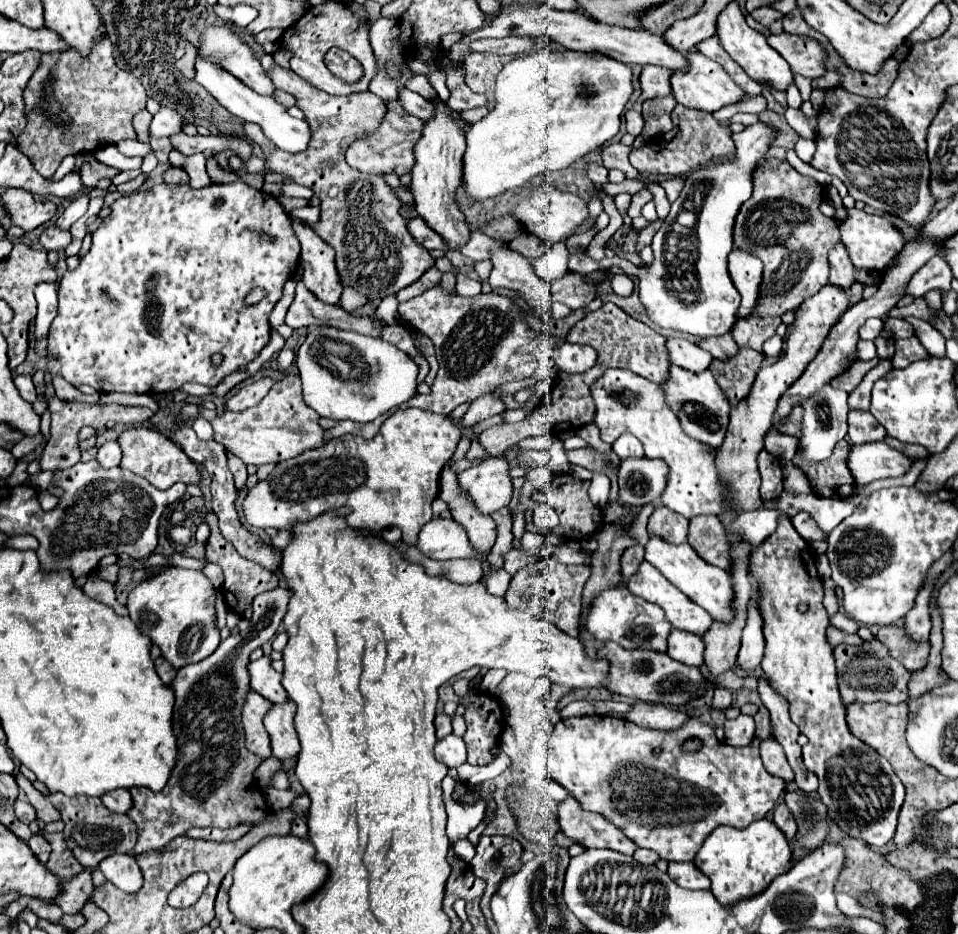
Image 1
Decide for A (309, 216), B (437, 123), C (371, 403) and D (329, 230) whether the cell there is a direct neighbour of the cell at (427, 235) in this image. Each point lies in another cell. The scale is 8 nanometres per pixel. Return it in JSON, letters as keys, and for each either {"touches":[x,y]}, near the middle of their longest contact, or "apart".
{"A":"apart","B":{"touches":[436,232]},"C":"apart","D":{"touches":[415,238]}}

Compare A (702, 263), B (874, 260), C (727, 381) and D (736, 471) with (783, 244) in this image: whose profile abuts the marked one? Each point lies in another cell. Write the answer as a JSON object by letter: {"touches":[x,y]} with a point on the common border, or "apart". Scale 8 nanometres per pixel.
{"A":{"touches":[743,203]},"B":{"touches":[839,231]},"C":{"touches":[751,348]},"D":{"touches":[812,294]}}

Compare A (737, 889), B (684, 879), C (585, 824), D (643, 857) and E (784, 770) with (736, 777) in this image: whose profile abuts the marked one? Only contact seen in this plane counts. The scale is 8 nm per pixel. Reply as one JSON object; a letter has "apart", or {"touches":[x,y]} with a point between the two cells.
{"A":{"touches":[724,825]},"B":{"touches":[680,861]},"C":{"touches":[605,818]},"D":{"touches":[651,850]},"E":{"touches":[767,770]}}

